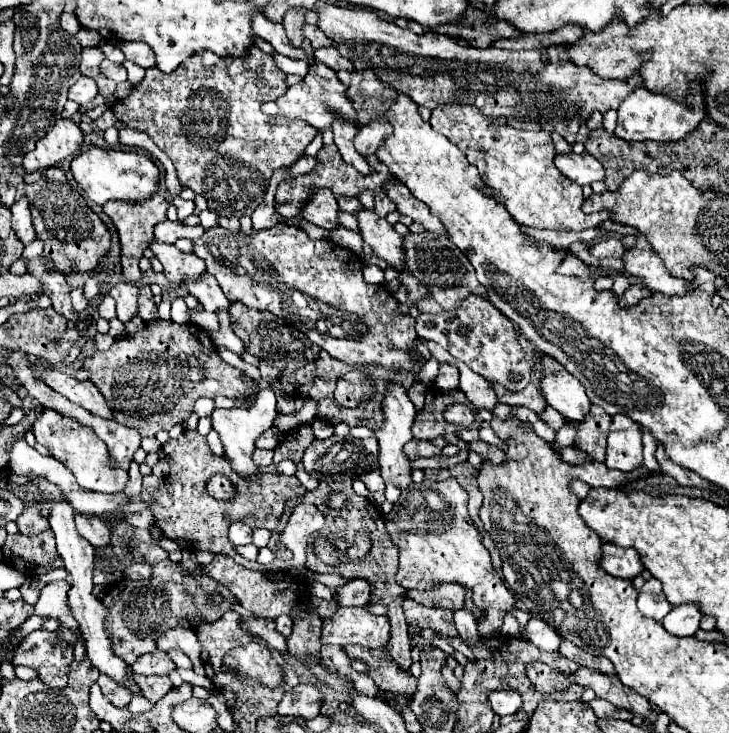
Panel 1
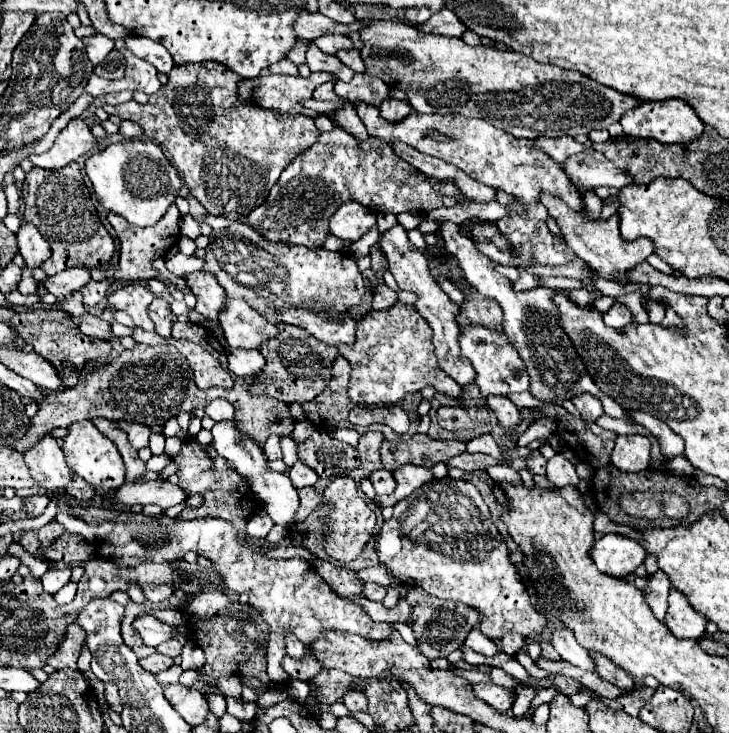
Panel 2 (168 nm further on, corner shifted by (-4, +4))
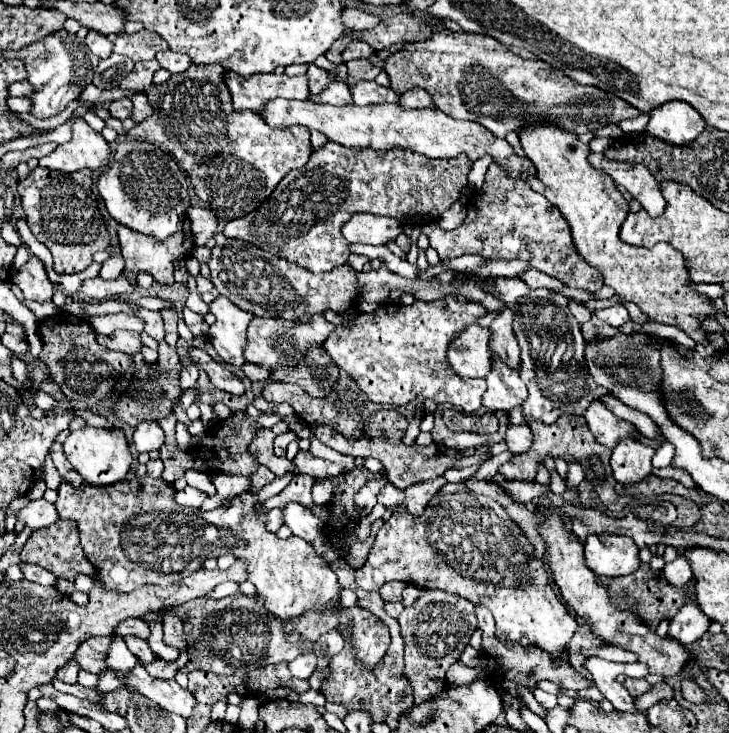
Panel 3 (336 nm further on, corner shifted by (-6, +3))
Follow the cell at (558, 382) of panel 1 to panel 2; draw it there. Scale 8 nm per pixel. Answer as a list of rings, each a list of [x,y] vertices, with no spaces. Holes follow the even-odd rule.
[[[583,393],[583,395],[575,397],[575,399],[573,399],[573,405],[579,409],[581,417],[583,417],[585,421],[589,421],[589,423],[595,423],[595,421],[603,415],[603,405],[601,405],[601,401],[595,399],[595,397],[589,395],[589,393]]]

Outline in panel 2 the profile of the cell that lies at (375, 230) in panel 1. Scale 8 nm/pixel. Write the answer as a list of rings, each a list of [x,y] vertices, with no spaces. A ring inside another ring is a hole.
[[[395,225],[393,229],[389,229],[383,239],[381,239],[381,251],[385,253],[387,261],[389,261],[389,271],[393,273],[393,277],[397,279],[397,285],[399,289],[405,289],[405,291],[411,291],[415,293],[419,299],[415,303],[417,311],[427,319],[427,323],[431,325],[433,329],[433,343],[435,343],[435,355],[439,359],[439,367],[449,375],[453,377],[459,385],[469,385],[475,381],[477,373],[473,371],[473,365],[469,365],[469,359],[461,355],[461,349],[459,349],[459,335],[461,335],[461,327],[457,323],[457,315],[459,315],[459,307],[453,305],[449,301],[449,297],[439,289],[439,285],[433,281],[433,277],[429,275],[429,261],[427,257],[417,251],[417,247],[409,241],[407,237],[407,231],[401,227],[401,225]]]

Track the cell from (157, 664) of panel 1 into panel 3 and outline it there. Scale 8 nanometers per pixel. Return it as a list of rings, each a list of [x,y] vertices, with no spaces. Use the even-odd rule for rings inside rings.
[[[153,660],[151,664],[145,666],[145,670],[155,676],[155,678],[163,678],[163,680],[169,680],[169,678],[175,678],[177,674],[177,666],[175,662],[165,662],[165,660]]]

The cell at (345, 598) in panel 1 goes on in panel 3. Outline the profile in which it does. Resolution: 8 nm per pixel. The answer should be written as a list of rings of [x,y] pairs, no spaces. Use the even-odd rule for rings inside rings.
[[[387,582],[387,584],[381,586],[379,596],[383,598],[383,602],[399,602],[401,600],[401,590],[405,586],[407,584],[401,584],[401,582]]]

